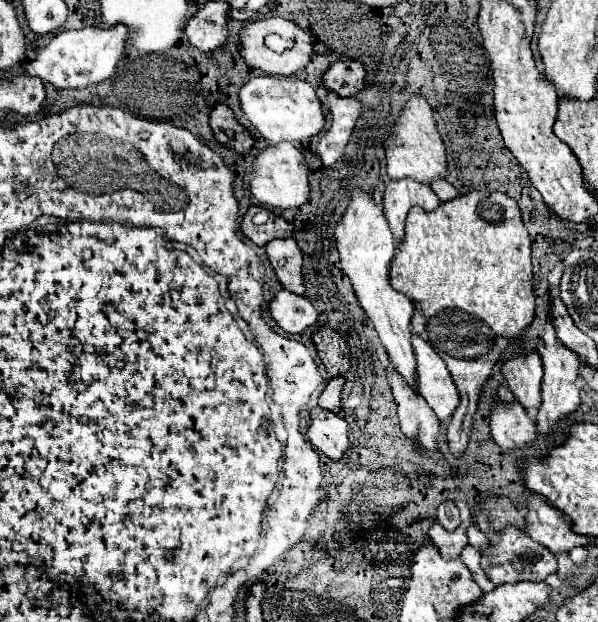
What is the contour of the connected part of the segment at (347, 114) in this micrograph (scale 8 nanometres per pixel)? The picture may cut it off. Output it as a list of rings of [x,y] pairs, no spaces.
[[[334,92],[328,94],[328,104],[330,104],[330,112],[332,112],[332,124],[330,124],[328,132],[322,136],[316,150],[318,150],[324,166],[334,166],[338,160],[344,158],[344,150],[356,128],[356,120],[364,112],[364,106],[354,96],[342,98]]]

